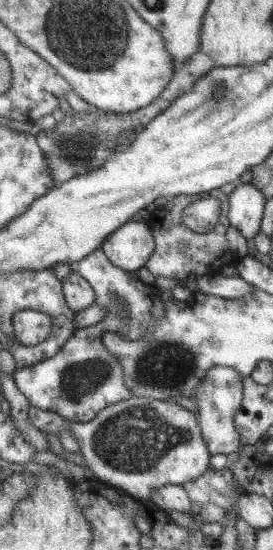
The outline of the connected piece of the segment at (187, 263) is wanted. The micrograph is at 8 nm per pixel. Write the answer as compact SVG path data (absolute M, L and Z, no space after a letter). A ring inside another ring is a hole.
M215 189L203 194L177 195L176 197L168 198L168 200L167 205L159 207L161 209L157 211L157 215L161 219L161 227L159 227L161 231L155 231L155 243L159 243L159 247L155 246L150 263L147 265L147 268L155 278L165 277L171 280L195 281L202 276L219 276L222 268L237 264L237 253L232 250L229 241L225 238L227 228L231 225L228 218L230 207L228 195ZM212 196L218 199L222 208L219 219L219 236L217 236L214 229L204 234L193 231L182 220L182 212L189 205Z

